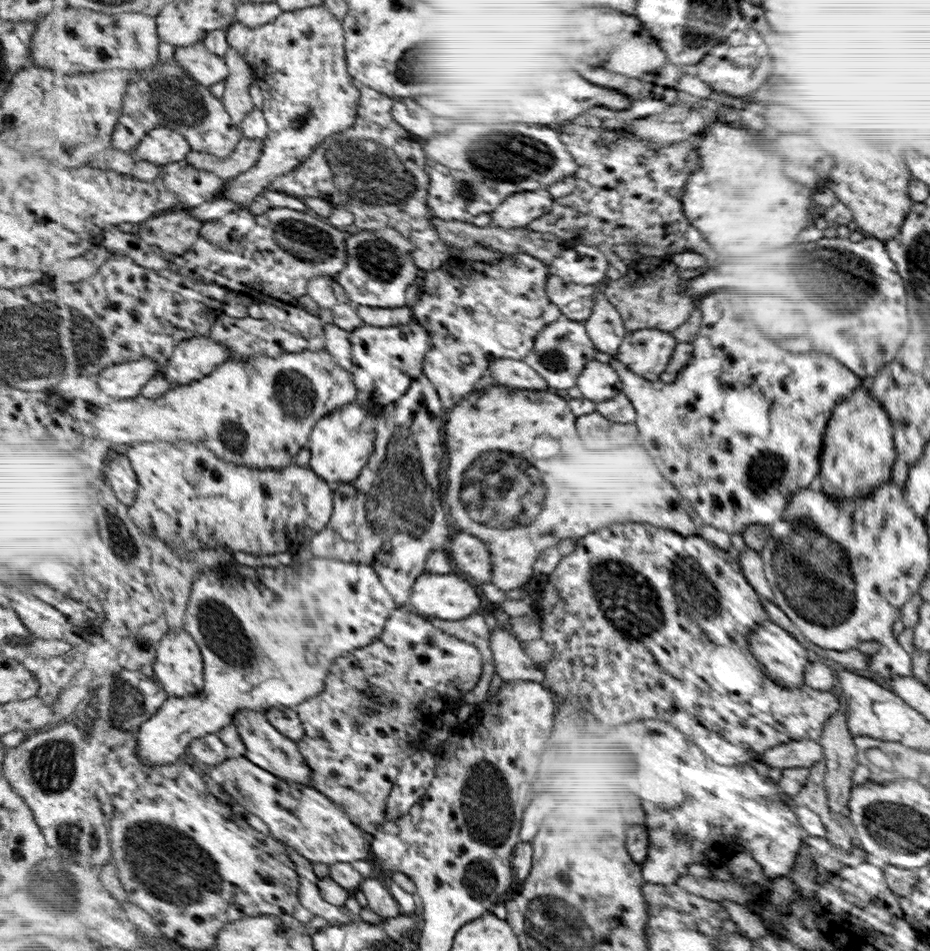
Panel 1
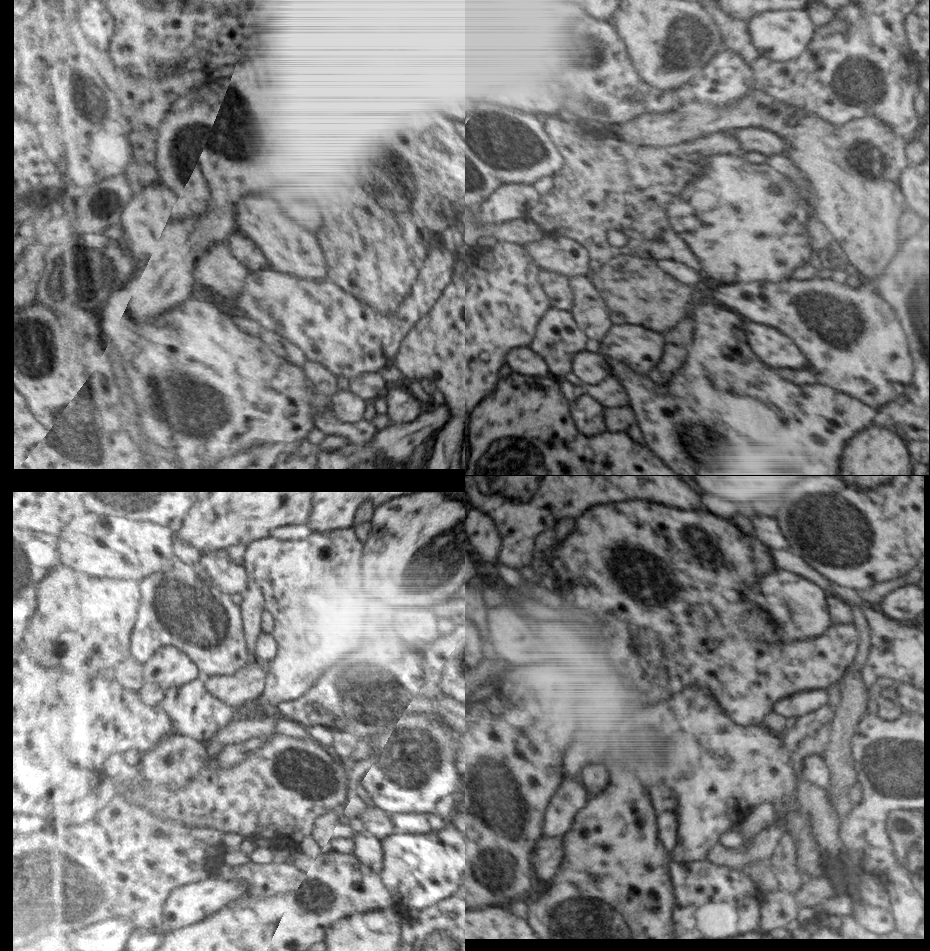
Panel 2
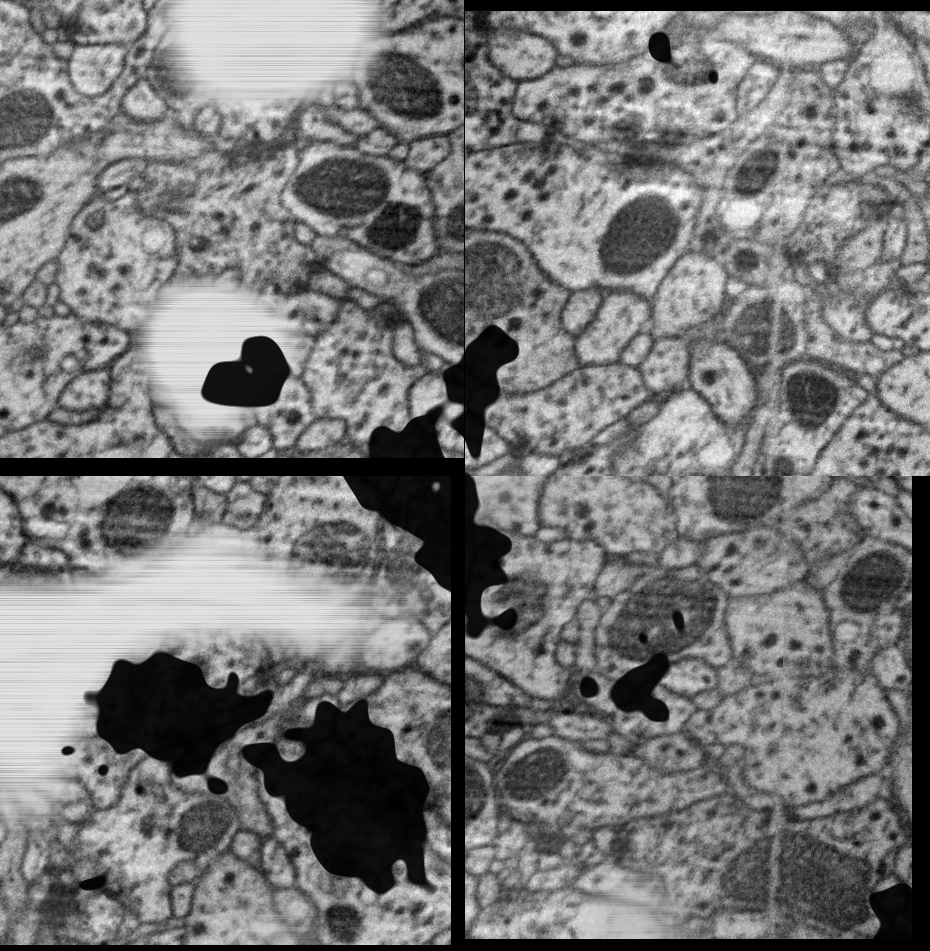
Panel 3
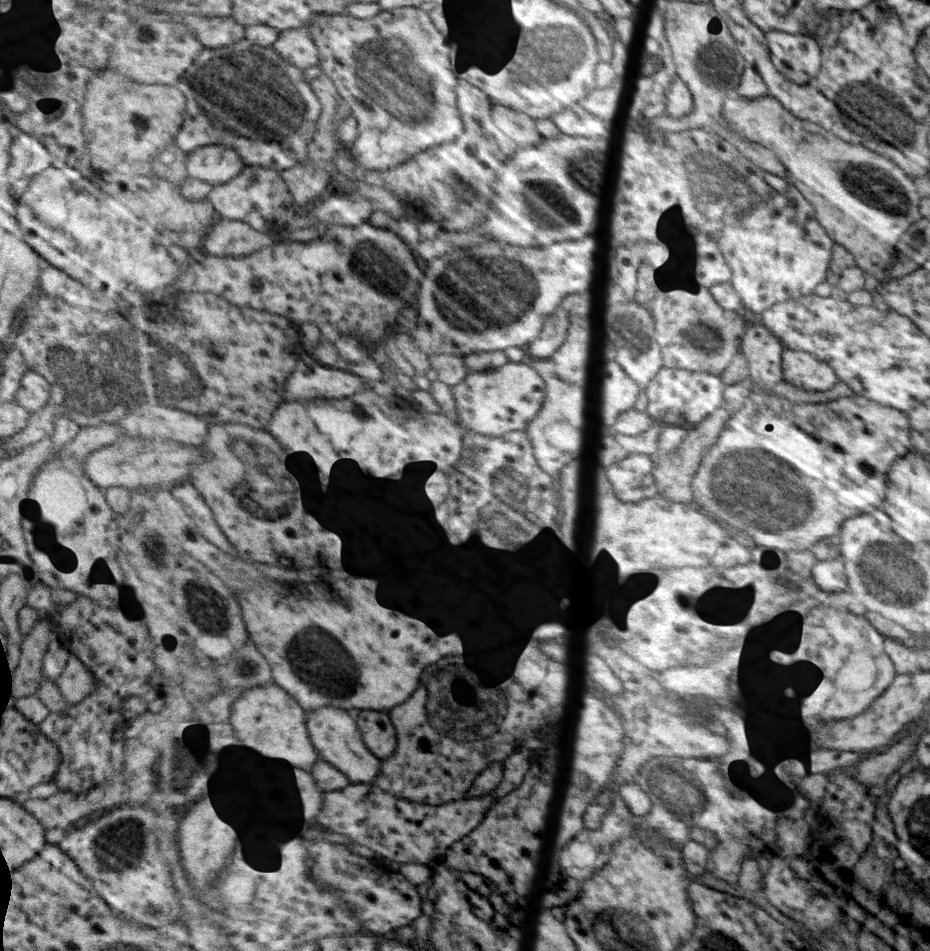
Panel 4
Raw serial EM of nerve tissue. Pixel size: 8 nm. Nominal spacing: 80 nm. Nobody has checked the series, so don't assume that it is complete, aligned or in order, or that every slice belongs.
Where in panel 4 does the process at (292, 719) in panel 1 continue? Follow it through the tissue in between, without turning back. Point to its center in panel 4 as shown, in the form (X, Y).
(380, 735)

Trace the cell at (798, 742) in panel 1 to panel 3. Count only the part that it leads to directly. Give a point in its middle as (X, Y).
(67, 791)

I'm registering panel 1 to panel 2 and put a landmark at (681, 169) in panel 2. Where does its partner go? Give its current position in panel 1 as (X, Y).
(699, 154)

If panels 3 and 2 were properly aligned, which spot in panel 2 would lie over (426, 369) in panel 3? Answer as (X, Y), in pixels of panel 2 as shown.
(455, 817)

